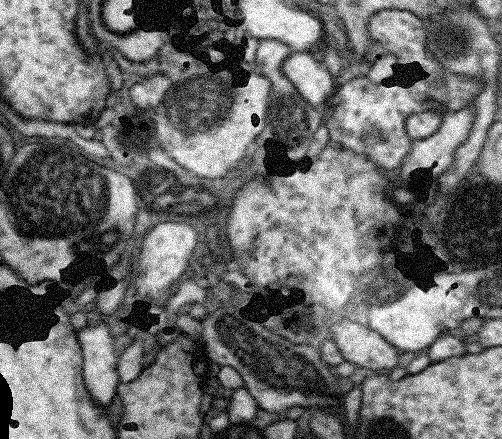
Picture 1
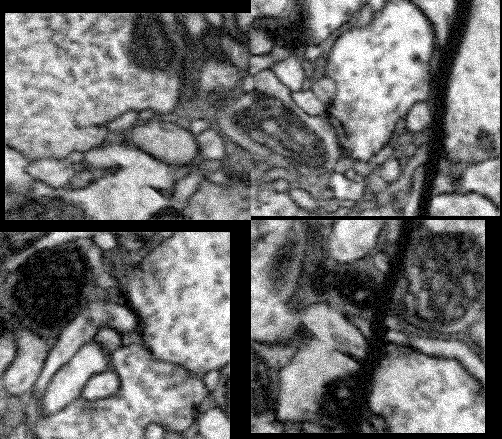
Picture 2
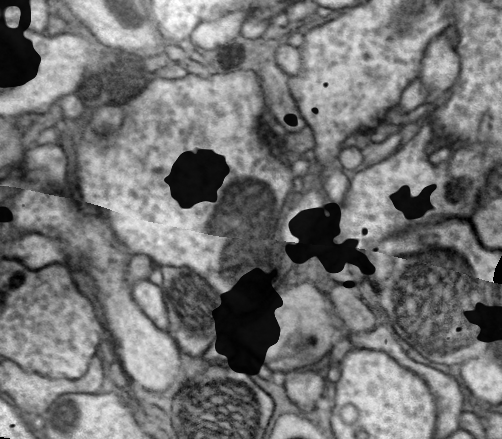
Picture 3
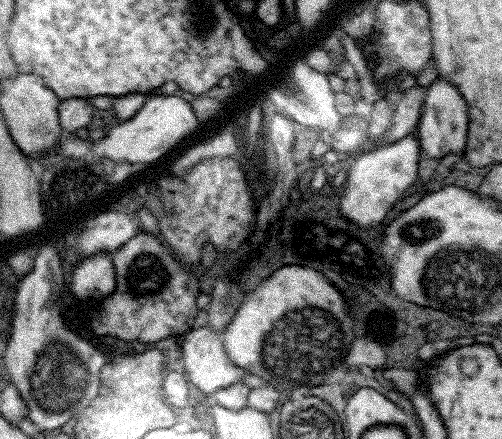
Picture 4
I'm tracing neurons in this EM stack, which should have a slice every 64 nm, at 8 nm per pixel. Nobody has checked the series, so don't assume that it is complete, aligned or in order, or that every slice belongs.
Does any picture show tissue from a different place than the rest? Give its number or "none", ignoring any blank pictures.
none

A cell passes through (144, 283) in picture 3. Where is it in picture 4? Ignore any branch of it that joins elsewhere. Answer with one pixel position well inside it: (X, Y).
(206, 364)

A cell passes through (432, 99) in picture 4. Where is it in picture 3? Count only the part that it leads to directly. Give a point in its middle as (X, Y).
(441, 65)

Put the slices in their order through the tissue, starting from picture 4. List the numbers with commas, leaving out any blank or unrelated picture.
4, 1, 2, 3

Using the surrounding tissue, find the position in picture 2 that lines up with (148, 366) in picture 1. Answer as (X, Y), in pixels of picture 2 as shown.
(394, 118)

